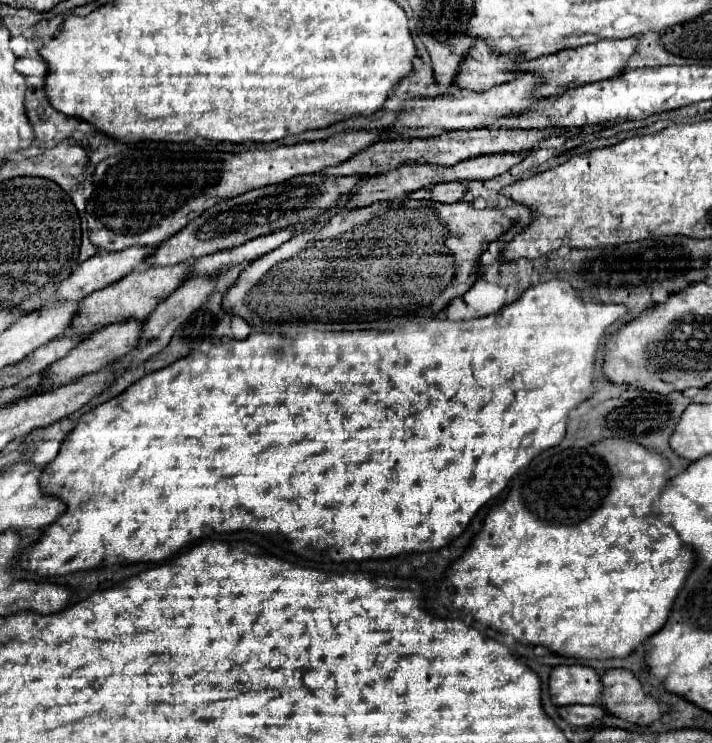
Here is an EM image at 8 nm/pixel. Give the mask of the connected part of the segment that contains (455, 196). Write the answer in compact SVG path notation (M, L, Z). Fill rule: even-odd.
M442 182L442 184L432 184L428 188L412 192L408 198L424 198L424 200L438 200L438 202L450 204L450 202L460 202L466 192L468 190L464 182Z

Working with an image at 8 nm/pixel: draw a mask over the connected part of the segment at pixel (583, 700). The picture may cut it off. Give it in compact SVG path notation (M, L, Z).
M556 666L550 674L550 694L552 702L558 706L598 704L602 692L600 674L590 666Z

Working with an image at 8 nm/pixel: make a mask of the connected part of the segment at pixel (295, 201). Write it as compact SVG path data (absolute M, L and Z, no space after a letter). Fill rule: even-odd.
M308 174L308 176L296 176L282 184L256 188L242 196L222 200L214 208L208 208L208 212L204 212L200 220L188 224L184 232L178 232L170 240L162 242L160 252L156 252L156 256L152 256L148 264L178 264L180 260L192 260L192 258L206 256L210 252L236 248L258 236L266 236L282 228L292 228L296 224L302 224L304 220L306 222L314 220L318 210L338 204L340 198L350 190L354 190L360 180L364 180L364 176L360 174L358 176Z

